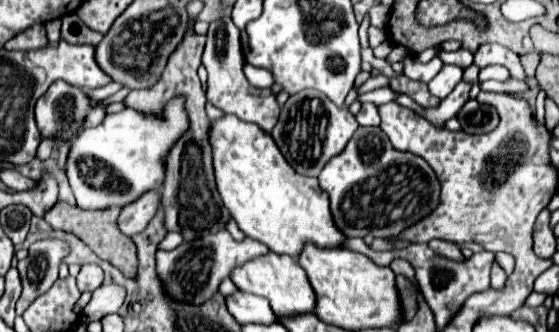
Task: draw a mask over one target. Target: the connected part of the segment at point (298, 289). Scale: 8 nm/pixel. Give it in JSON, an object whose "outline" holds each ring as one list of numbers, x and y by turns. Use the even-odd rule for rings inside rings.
{"outline":[[269,252,267,256,257,256,257,258,245,262,243,266,233,268,231,280,239,290,267,298,273,312,279,316,311,312,315,308,315,292,311,290,307,274,291,256,283,256,283,254,275,254,275,252]]}

